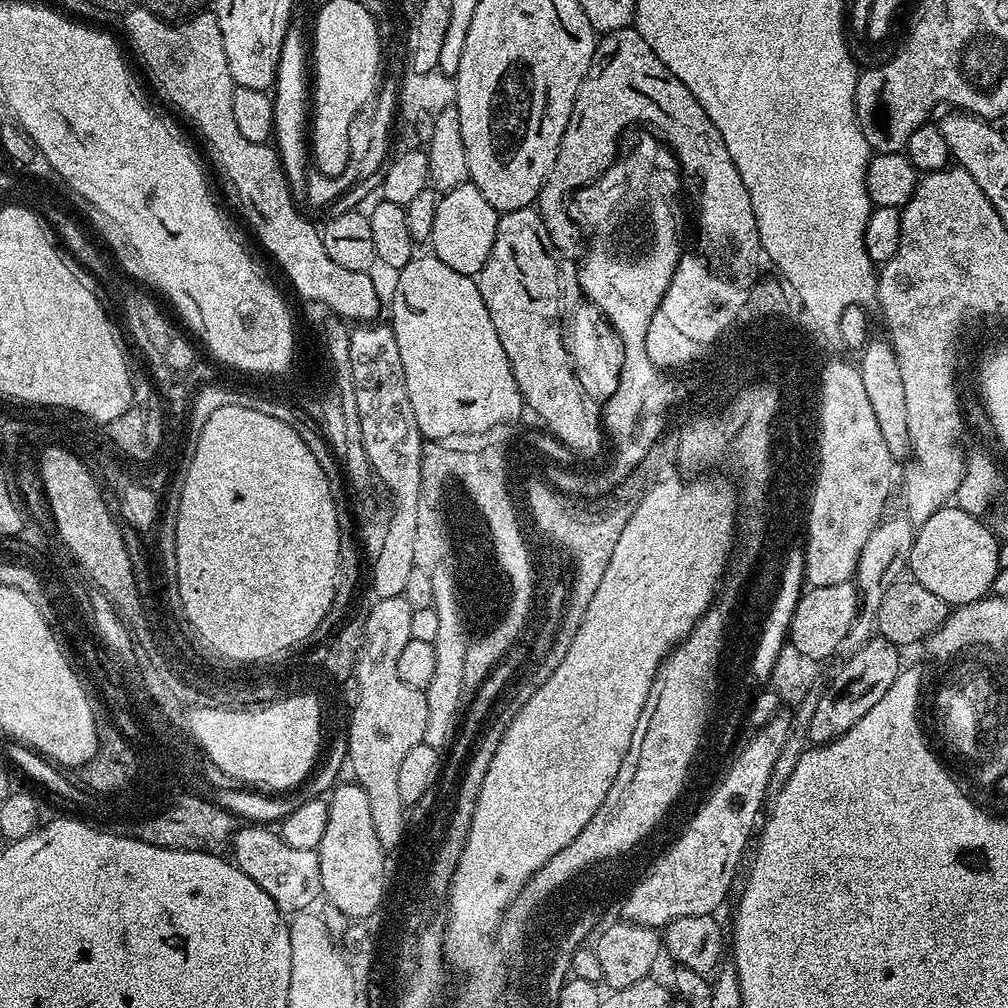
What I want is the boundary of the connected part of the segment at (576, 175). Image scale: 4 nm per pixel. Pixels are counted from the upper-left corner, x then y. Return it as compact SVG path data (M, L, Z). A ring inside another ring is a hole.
M629 26L622 30L603 33L597 39L594 58L582 78L582 86L578 86L574 110L570 110L570 122L566 122L566 134L562 134L554 166L546 182L542 182L542 190L536 196L534 207L539 212L546 230L549 231L553 249L565 256L577 255L576 247L581 247L582 235L569 212L573 193L599 180L614 164L618 156L616 143L631 124L649 124L647 127L671 149L675 162L677 160L680 163L679 171L685 177L688 175L696 179L696 188L700 191L696 196L696 204L700 207L700 236L695 244L699 248L704 248L704 252L728 252L732 268L753 268L759 273L762 268L762 249L754 218L754 206L750 206L746 182L742 182L742 174L738 174L738 166L734 166L734 158L730 158L730 150L726 150L726 142L722 142L722 134L718 134L718 126L710 122L708 113L702 110L698 98L694 98L694 94L686 90L682 78L674 78L674 74L670 74L662 58L658 58L658 54L654 54L654 50L646 46L646 38L642 38L642 34L638 34L635 27Z

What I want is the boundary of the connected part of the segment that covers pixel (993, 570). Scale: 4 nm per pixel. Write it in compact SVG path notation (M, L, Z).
M945 506L934 514L930 514L930 518L926 518L922 527L917 528L916 537L908 555L907 571L910 573L911 579L917 580L922 586L926 586L926 590L938 594L938 598L945 600L949 606L969 604L989 595L992 592L994 578L1001 569L998 562L1000 544L994 532L994 537L992 537L991 530L983 524L984 522L981 517L971 516L966 510L955 506Z

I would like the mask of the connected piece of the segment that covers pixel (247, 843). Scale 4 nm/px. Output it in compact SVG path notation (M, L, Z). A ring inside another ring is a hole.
M252 822L248 828L237 827L230 840L231 859L237 868L254 878L270 898L280 907L281 913L295 914L313 907L312 903L321 899L320 854L314 848L295 848L281 838L279 831Z

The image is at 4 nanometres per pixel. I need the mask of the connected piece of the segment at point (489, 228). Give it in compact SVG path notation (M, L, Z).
M471 182L443 193L438 199L434 214L430 237L431 255L446 262L450 270L458 270L458 274L476 278L490 258L500 217L501 213L497 212L494 206L490 206L486 198L482 198L482 194Z

